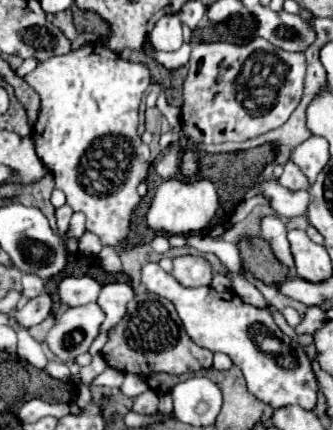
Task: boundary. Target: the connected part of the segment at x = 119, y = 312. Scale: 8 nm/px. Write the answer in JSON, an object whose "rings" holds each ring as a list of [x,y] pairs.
{"rings":[[[110,283],[110,285],[102,287],[102,293],[98,297],[98,305],[106,313],[106,319],[100,327],[100,335],[90,345],[90,355],[94,356],[100,353],[100,349],[108,341],[108,333],[122,321],[122,317],[126,313],[126,305],[132,297],[134,297],[134,291],[128,283]]]}

